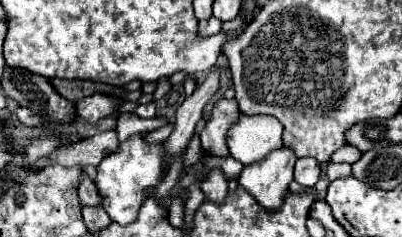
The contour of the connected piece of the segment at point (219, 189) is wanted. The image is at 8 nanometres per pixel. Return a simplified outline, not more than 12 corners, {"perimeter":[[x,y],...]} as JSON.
{"perimeter":[[213,169],[201,183],[201,191],[215,203],[227,195],[227,179]]}

